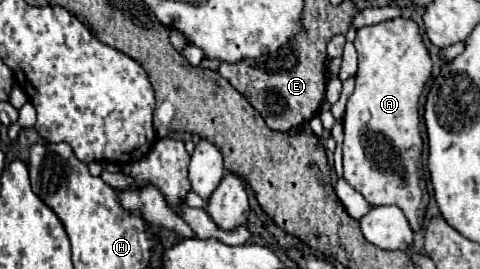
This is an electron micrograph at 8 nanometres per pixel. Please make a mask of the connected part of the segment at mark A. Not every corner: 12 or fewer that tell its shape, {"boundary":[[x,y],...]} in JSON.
{"boundary":[[416,22],[360,28],[344,178],[420,230]]}

